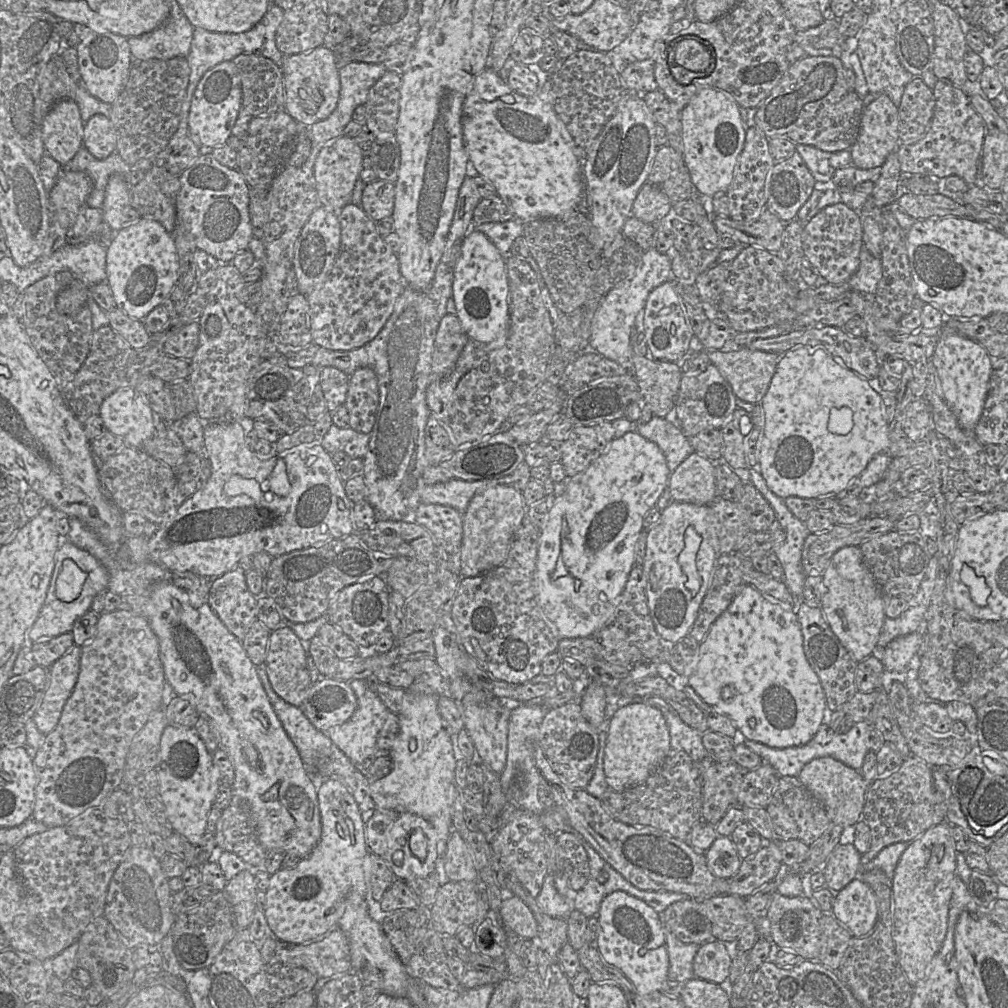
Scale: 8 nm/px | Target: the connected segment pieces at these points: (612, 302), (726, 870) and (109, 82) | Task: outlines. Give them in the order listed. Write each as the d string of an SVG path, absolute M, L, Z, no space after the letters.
M655 247L645 251L633 275L613 287L596 310L591 325L590 349L617 362L633 375L634 354L631 346L631 333L636 316L644 311L651 291L672 279L674 276L671 267L671 254L662 254Z
M718 836L704 856L711 873L720 879L734 877L742 863L733 841L725 836Z
M87 27L80 39L81 41L76 49L79 69L85 87L97 99L113 104L123 91L133 64L128 38L111 32L97 33L90 27Z

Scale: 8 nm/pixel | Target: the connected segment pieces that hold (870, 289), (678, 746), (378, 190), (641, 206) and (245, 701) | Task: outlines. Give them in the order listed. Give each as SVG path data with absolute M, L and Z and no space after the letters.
M866 248L860 252L860 263L857 271L847 282L854 291L875 294L882 277L881 258L874 257Z
M676 713L663 715L669 729L672 751L684 751L697 763L708 757L702 743L702 733L685 724Z
M376 180L365 185L361 208L375 222L392 219L395 200L395 183Z
M647 182L633 202L632 215L654 225L664 220L671 210L672 203L668 196L659 187Z
M171 582L158 583L149 592L150 598L150 617L148 619L151 629L158 639L159 657L164 670L165 680L172 687L174 693L181 697L187 697L195 707L197 713L205 717L219 740L219 747L223 748L228 754L234 768L233 793L241 797L250 809L250 814L255 824L258 840L266 850L282 850L284 852L295 853L300 858L311 853L320 840L322 827L321 815L318 805L316 787L311 776L305 769L295 745L288 737L277 717L268 697L263 688L261 680L256 672L256 666L249 659L242 642L238 640L223 624L220 618L212 610L208 602L197 596L191 596L188 592L176 587Z

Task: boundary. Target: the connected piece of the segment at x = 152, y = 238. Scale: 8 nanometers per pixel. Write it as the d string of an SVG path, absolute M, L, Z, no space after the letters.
M143 217L136 223L124 225L107 241L106 274L116 306L128 316L143 321L155 307L163 304L178 283L179 262L172 234L159 222Z

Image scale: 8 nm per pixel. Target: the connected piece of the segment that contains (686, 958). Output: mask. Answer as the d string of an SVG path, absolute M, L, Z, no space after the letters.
M664 912L658 913L663 924L669 957L668 978L685 983L695 977L693 960L700 947L697 944L685 944L678 940L664 925Z

